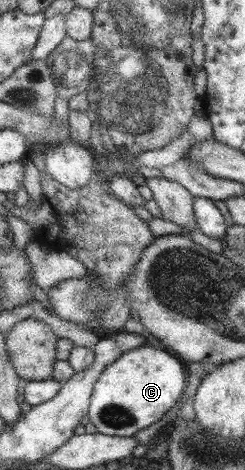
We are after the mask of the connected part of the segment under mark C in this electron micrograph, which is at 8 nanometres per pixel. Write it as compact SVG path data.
M151 346L127 351L107 366L94 383L87 410L88 422L103 435L129 437L161 419L179 399L185 385L181 363Z

